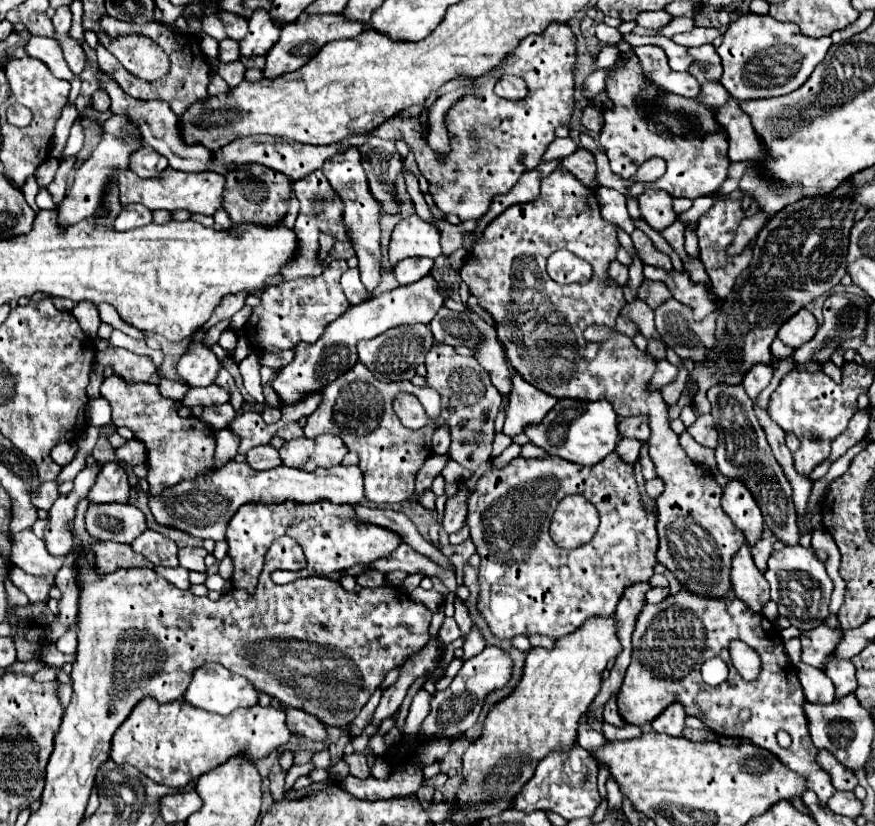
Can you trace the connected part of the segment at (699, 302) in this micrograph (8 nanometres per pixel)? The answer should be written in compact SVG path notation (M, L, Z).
M645 265L643 273L645 273L645 279L649 279L649 281L663 281L677 301L693 307L697 321L701 321L705 315L715 311L711 293L705 289L705 285L691 283L687 273L677 273L677 271L667 273L653 265Z

